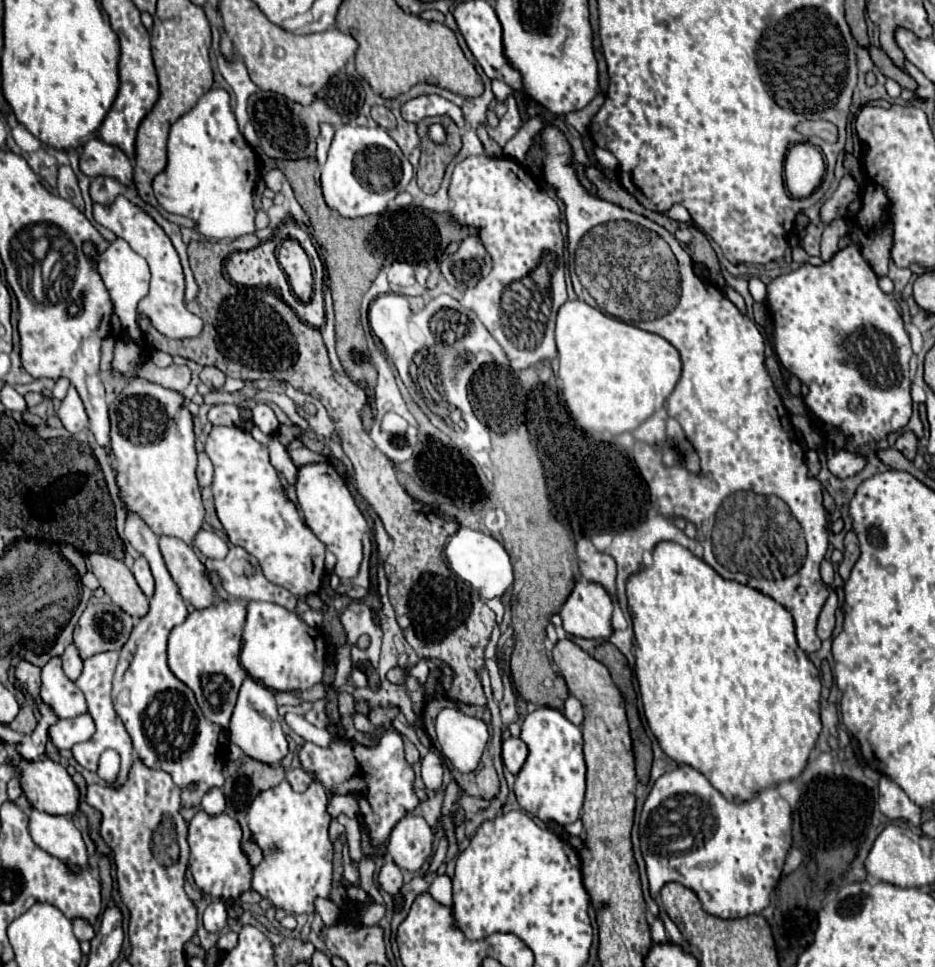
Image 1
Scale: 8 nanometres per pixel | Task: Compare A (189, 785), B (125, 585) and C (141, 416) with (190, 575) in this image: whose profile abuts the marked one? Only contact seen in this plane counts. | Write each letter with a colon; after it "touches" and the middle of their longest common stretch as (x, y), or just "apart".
A: touches (170, 575)
B: apart
C: touches (176, 537)

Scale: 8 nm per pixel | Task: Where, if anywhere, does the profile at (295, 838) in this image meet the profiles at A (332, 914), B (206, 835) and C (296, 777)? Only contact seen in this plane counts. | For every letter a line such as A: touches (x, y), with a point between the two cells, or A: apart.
A: touches (317, 899)
B: touches (252, 878)
C: touches (294, 789)

